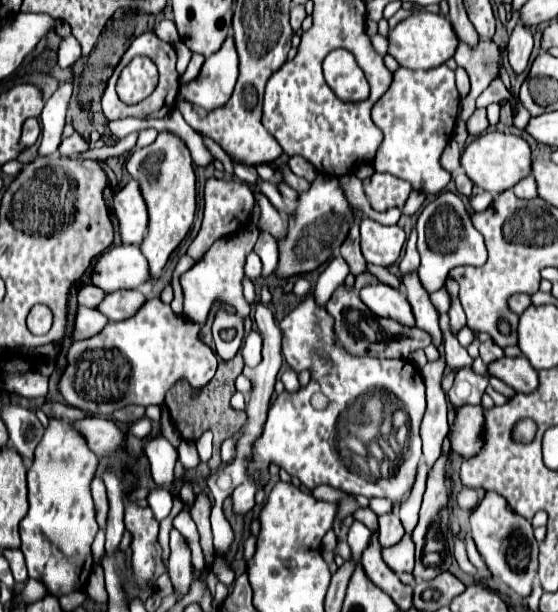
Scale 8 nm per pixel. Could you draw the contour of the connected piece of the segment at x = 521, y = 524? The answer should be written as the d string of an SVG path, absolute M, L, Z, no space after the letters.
M486 492L470 514L470 534L492 576L508 584L520 596L528 596L538 570L538 542L532 534L532 524L516 514L508 502L504 502L504 496L498 492Z

